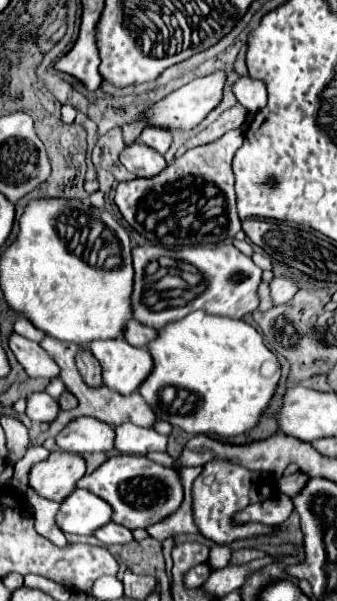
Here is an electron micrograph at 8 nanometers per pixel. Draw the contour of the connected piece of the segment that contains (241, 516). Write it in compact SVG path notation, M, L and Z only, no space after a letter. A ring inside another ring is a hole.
M279 495L277 499L255 503L243 509L243 513L235 513L235 523L263 523L263 525L281 525L293 511L293 503L287 495Z

